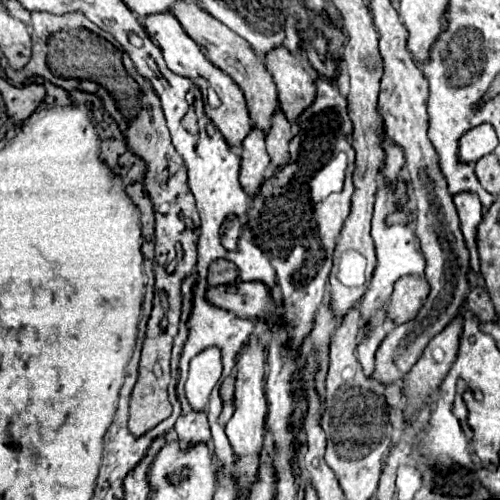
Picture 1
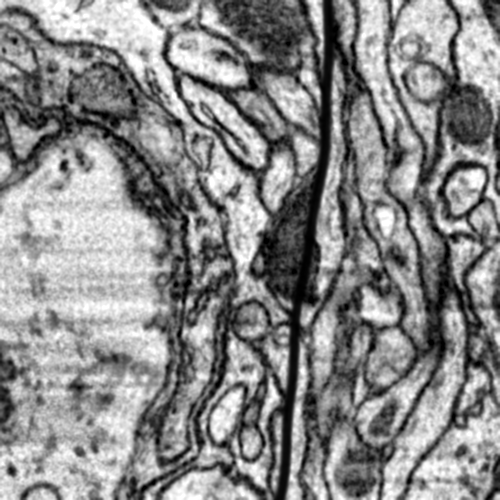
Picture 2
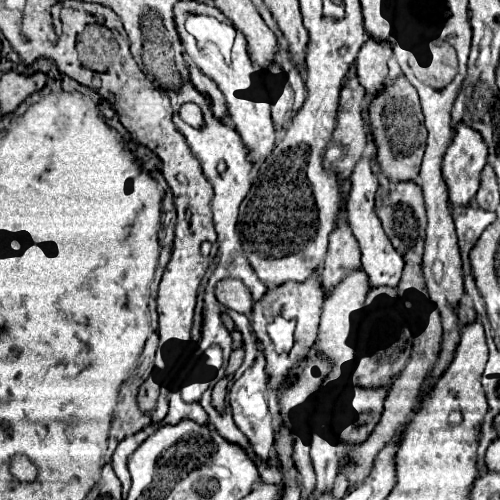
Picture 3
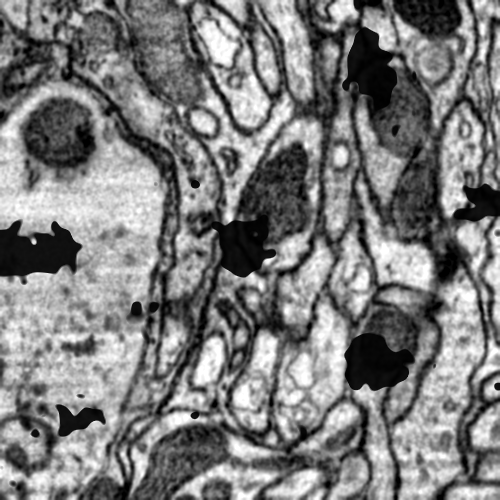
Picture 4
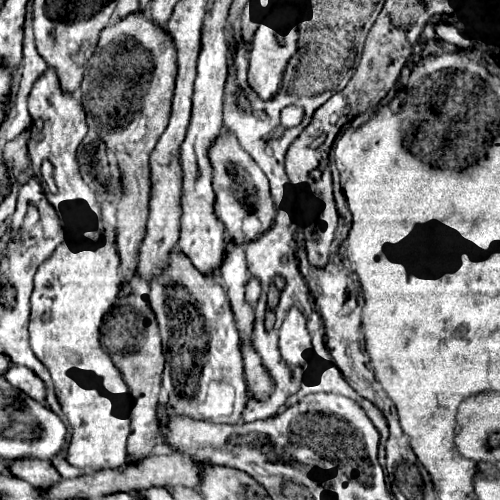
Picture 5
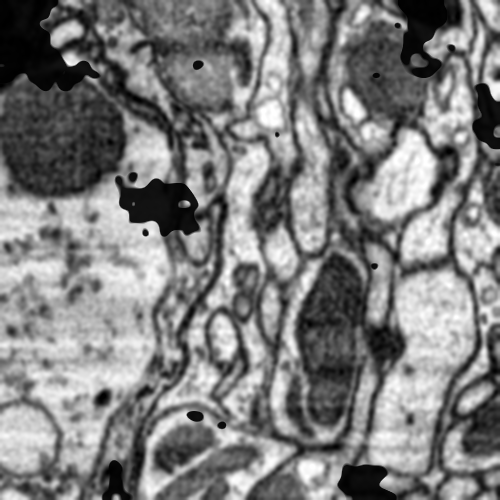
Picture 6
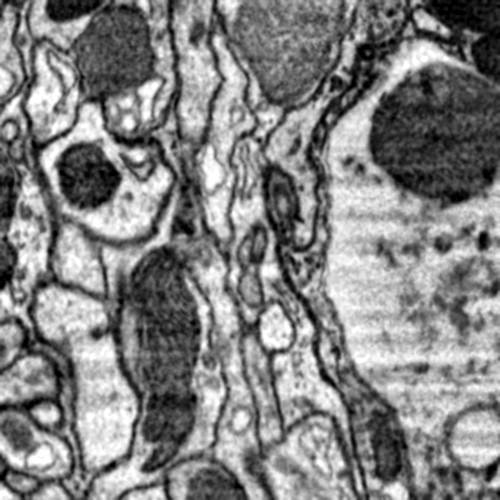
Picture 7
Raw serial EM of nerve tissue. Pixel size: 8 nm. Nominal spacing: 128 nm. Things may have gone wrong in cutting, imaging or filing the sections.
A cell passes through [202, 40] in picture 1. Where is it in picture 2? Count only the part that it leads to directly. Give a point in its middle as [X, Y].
[254, 104]

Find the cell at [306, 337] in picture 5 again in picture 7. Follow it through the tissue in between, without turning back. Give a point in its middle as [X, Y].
[275, 333]

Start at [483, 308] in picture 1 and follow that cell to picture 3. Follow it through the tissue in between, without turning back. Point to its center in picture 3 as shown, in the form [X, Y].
[465, 311]

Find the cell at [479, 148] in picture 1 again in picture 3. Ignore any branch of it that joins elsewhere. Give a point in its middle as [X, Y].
[467, 156]

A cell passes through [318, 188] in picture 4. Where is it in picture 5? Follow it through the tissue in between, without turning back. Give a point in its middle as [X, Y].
[239, 186]

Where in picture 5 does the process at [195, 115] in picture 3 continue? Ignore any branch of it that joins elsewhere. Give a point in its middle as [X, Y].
[290, 117]

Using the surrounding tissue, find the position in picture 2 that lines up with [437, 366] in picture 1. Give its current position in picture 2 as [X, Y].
[434, 417]

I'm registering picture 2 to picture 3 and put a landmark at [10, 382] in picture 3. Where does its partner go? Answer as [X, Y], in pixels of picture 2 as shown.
[28, 414]

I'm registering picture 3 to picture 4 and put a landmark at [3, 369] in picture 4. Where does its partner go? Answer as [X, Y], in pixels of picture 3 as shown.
[3, 369]

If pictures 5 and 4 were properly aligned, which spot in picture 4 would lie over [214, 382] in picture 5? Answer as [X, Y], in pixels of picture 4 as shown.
[299, 392]

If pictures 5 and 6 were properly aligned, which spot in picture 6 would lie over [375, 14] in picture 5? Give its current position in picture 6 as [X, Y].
[132, 27]

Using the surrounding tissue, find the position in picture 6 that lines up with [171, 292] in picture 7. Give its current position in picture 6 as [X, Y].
[328, 292]

